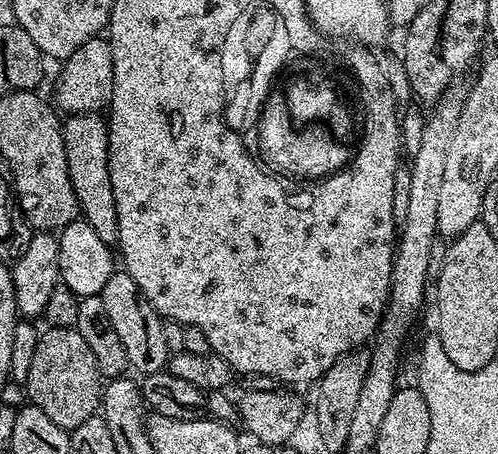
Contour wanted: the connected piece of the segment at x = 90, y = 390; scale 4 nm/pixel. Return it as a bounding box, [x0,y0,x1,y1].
[22,328,102,430]

